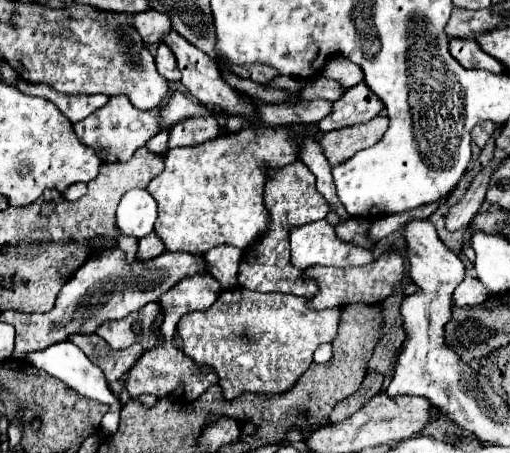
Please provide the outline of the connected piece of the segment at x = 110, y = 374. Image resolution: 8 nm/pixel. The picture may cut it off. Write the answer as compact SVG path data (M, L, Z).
M95 333L93 335L75 335L69 341L75 343L95 365L101 367L107 383L121 379L133 367L133 363L143 355L141 345L131 345L127 349L115 351Z

